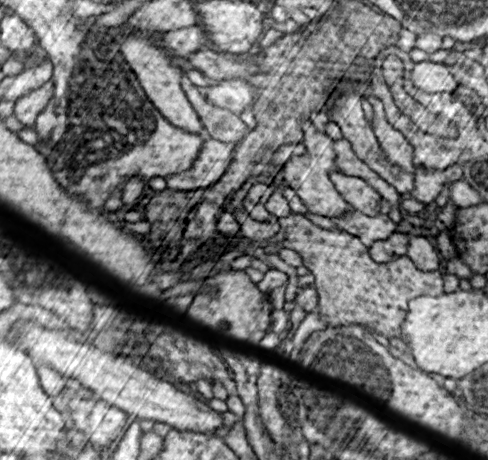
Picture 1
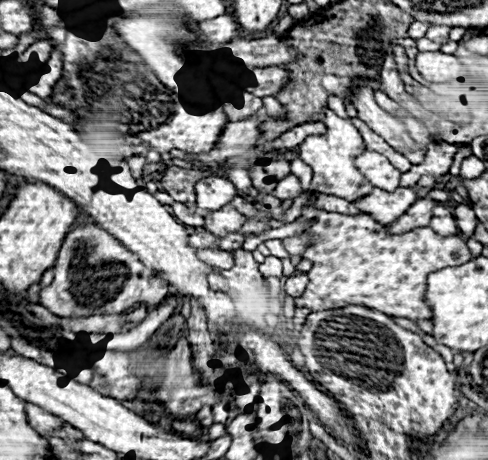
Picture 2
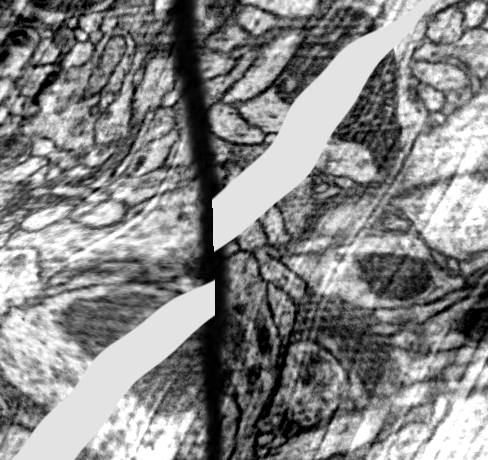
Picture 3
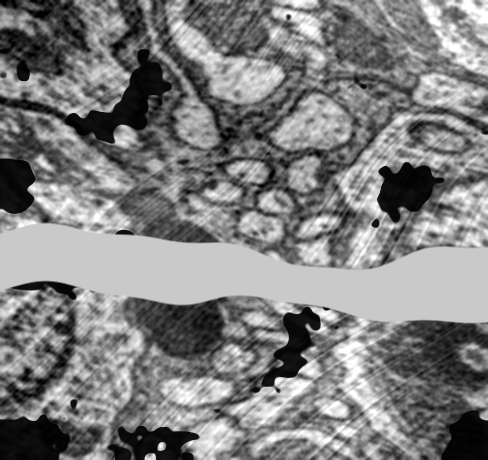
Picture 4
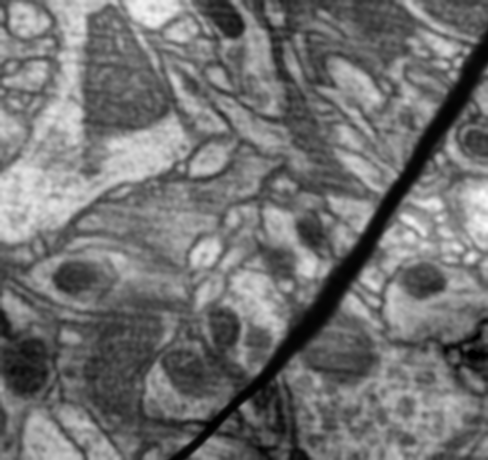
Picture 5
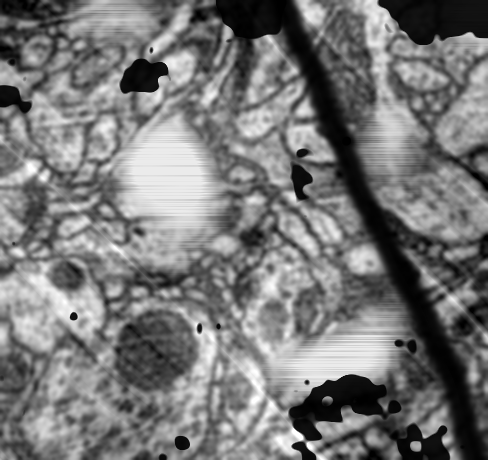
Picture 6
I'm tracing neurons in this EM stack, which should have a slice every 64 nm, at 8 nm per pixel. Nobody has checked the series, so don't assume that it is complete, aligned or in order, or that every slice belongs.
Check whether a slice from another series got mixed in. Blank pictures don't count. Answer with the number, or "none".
4

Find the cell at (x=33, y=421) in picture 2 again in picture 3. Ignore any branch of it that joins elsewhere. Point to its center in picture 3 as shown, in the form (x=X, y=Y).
(x=442, y=404)

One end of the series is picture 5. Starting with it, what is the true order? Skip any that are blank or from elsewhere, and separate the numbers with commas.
5, 6, 3, 1, 2

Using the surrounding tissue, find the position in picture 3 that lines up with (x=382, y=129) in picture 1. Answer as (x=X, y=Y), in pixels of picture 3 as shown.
(x=124, y=101)

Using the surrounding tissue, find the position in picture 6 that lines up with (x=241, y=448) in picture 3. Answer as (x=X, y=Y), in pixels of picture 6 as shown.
(x=266, y=419)

